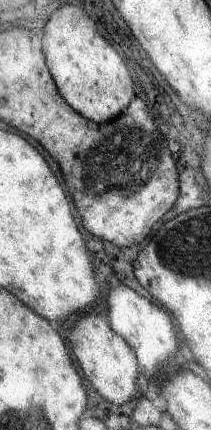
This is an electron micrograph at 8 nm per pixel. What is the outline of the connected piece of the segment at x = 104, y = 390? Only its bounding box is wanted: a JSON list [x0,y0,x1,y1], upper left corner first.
[69,313,139,405]

